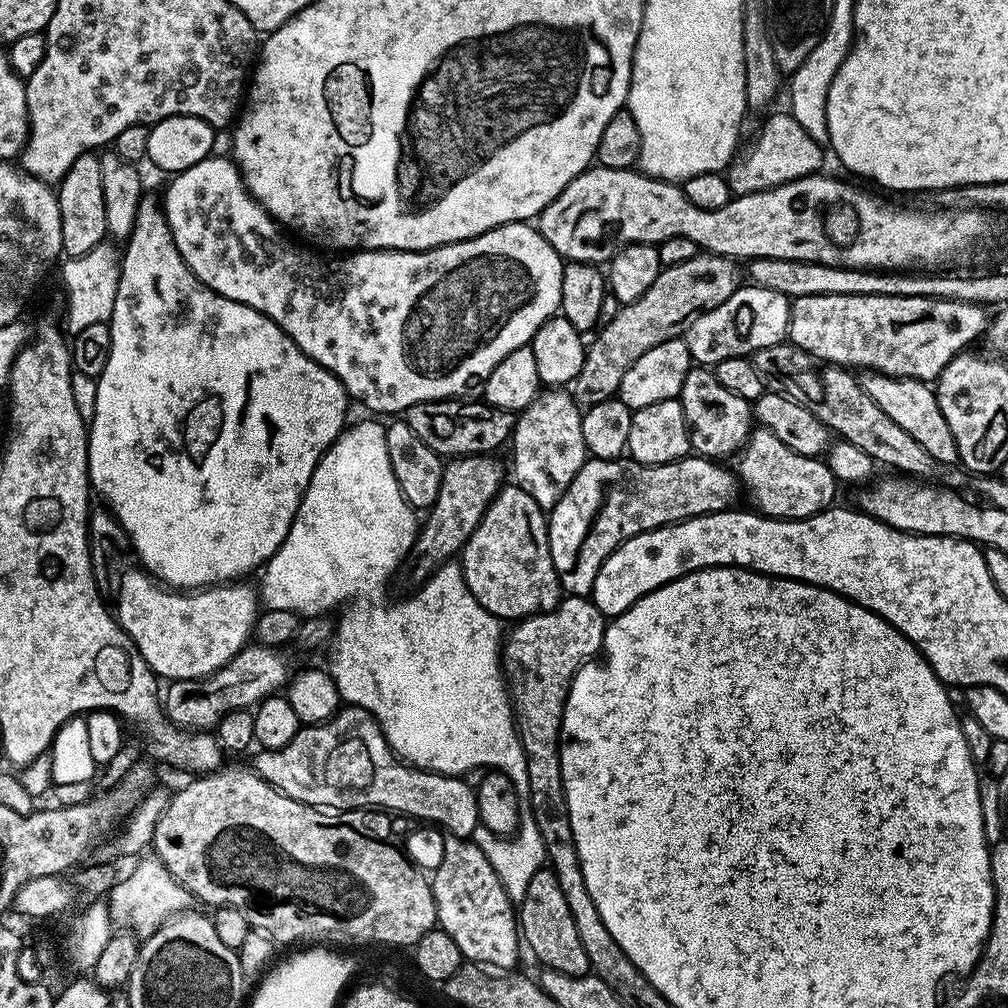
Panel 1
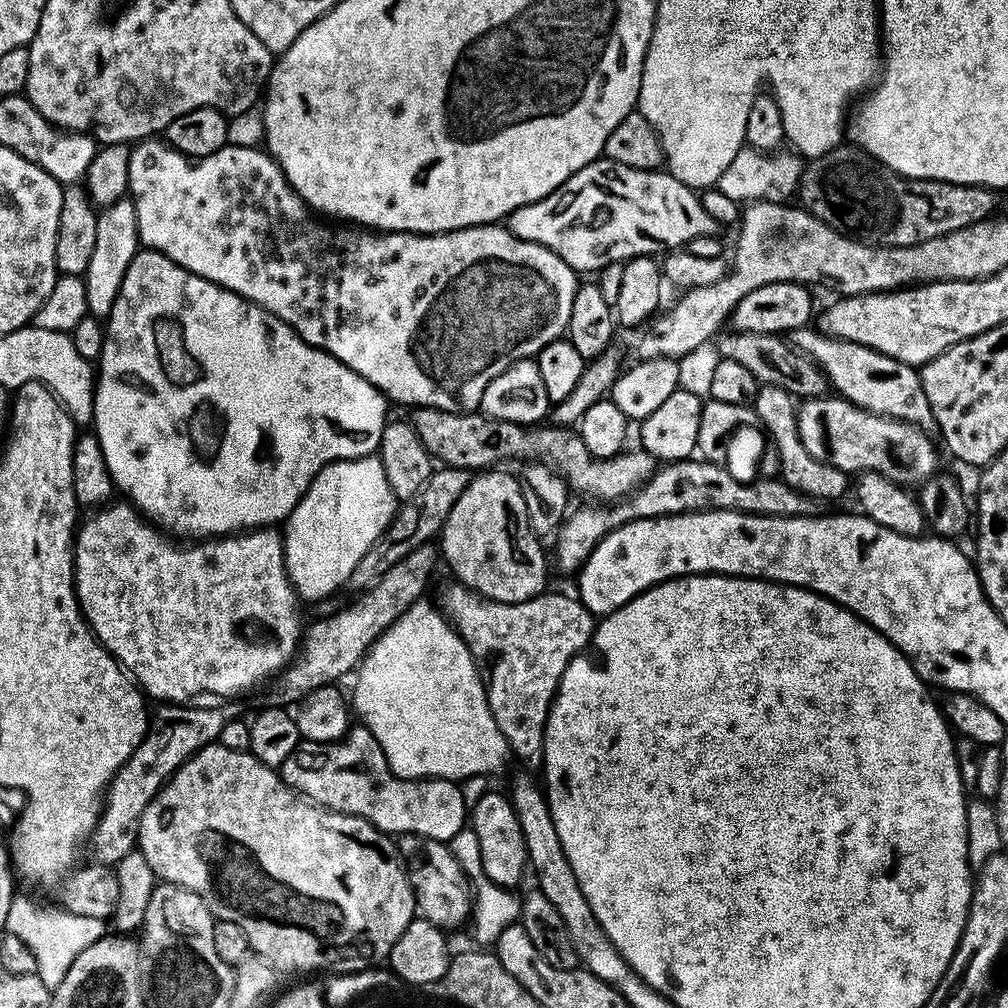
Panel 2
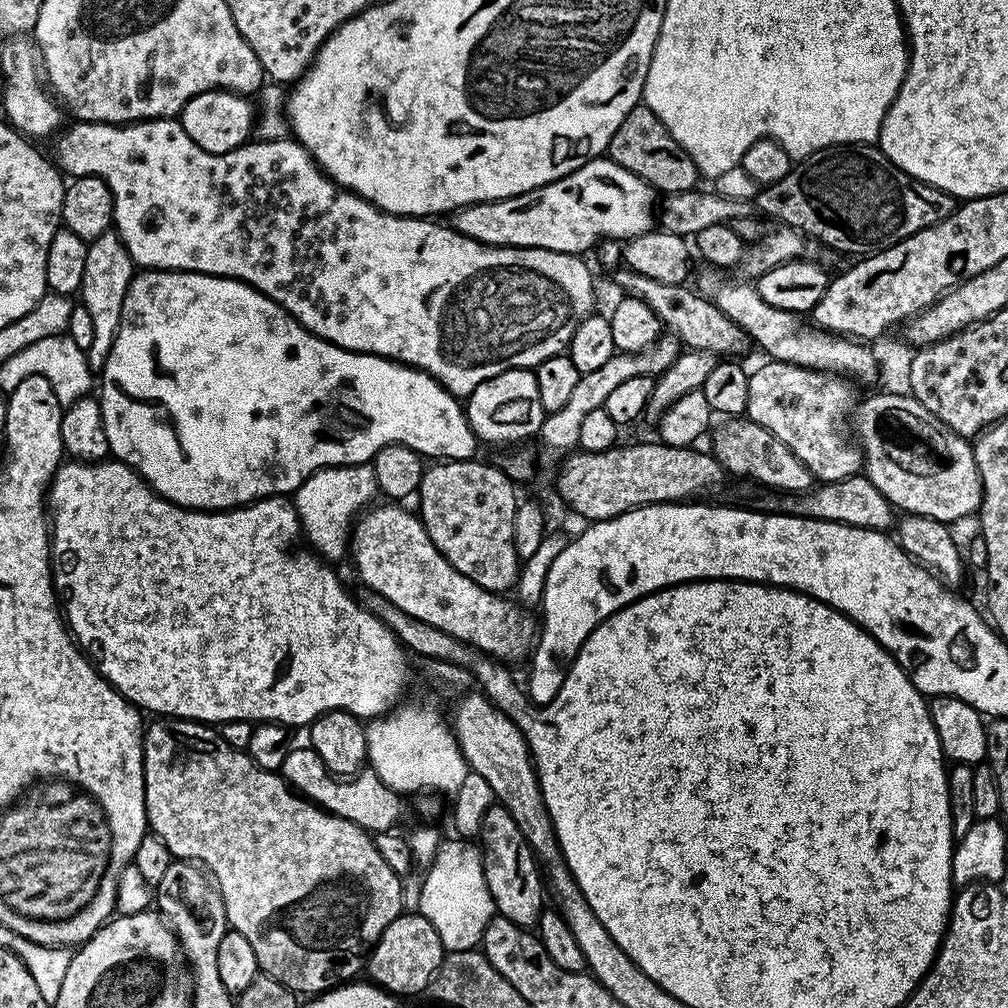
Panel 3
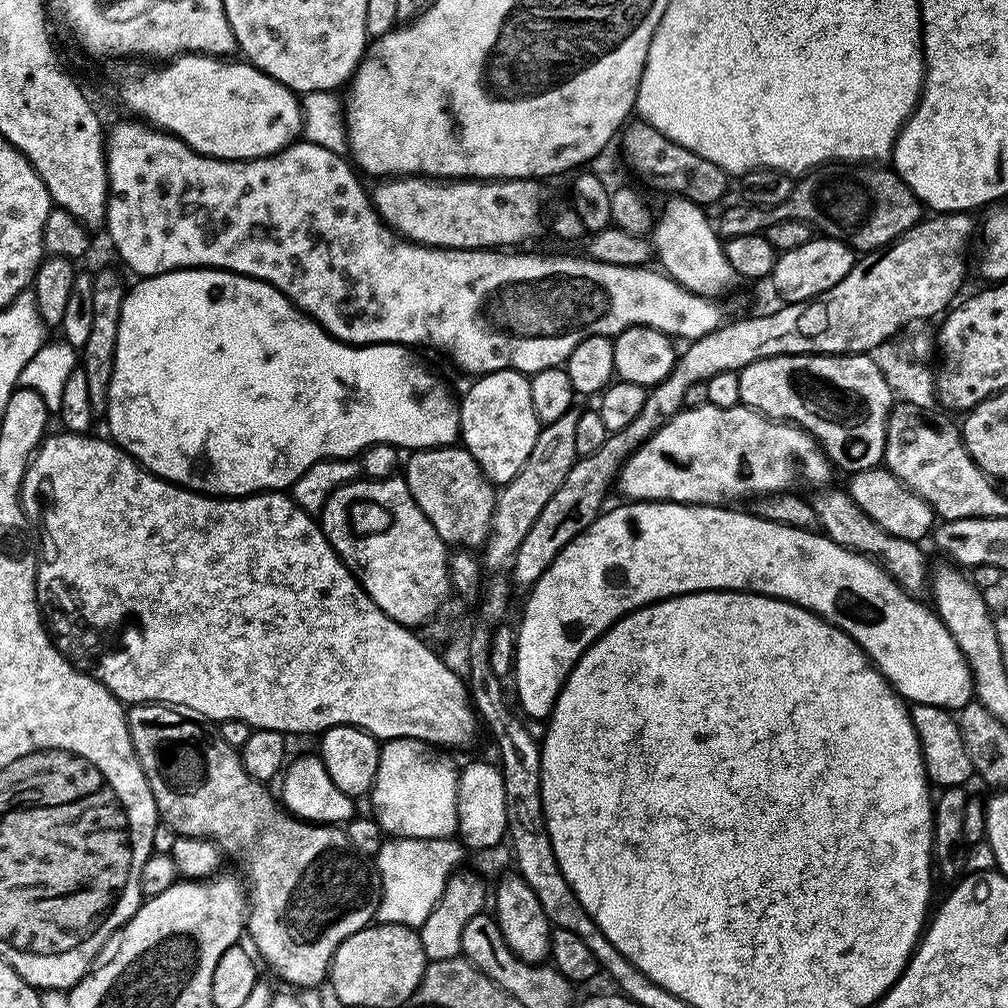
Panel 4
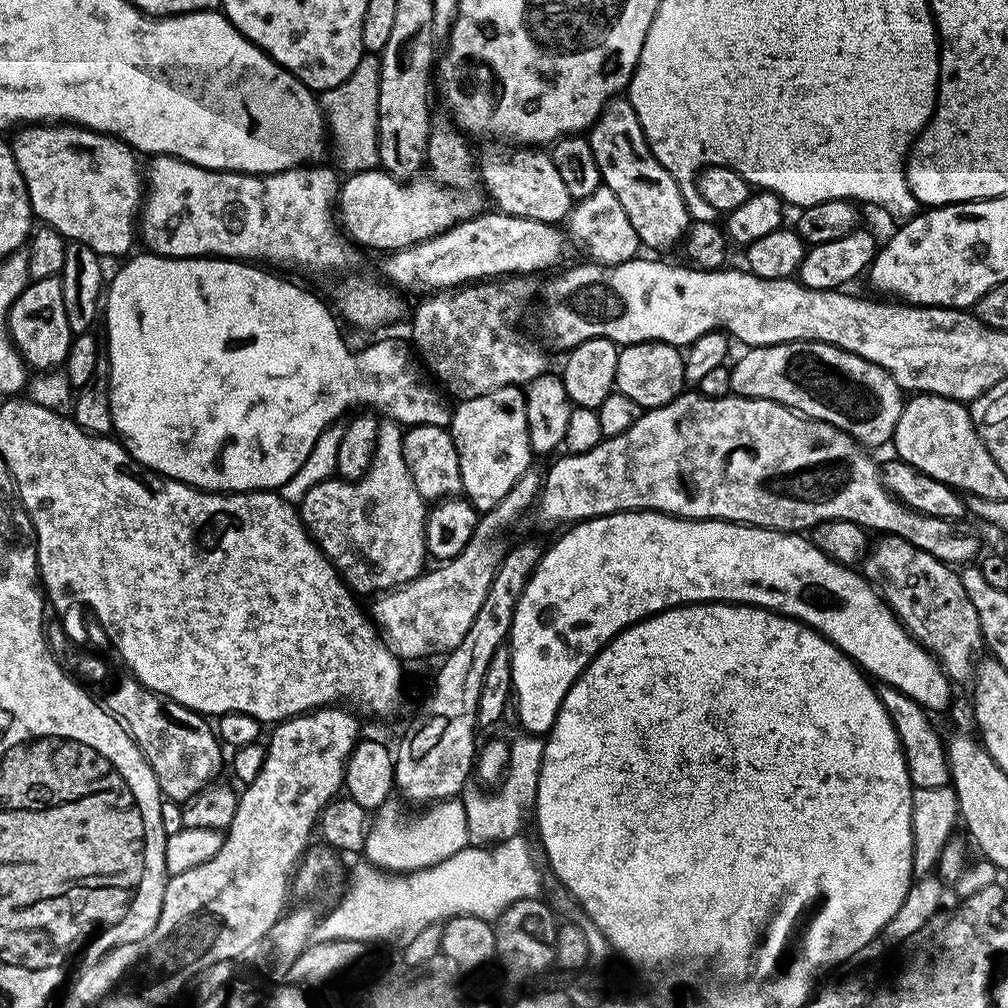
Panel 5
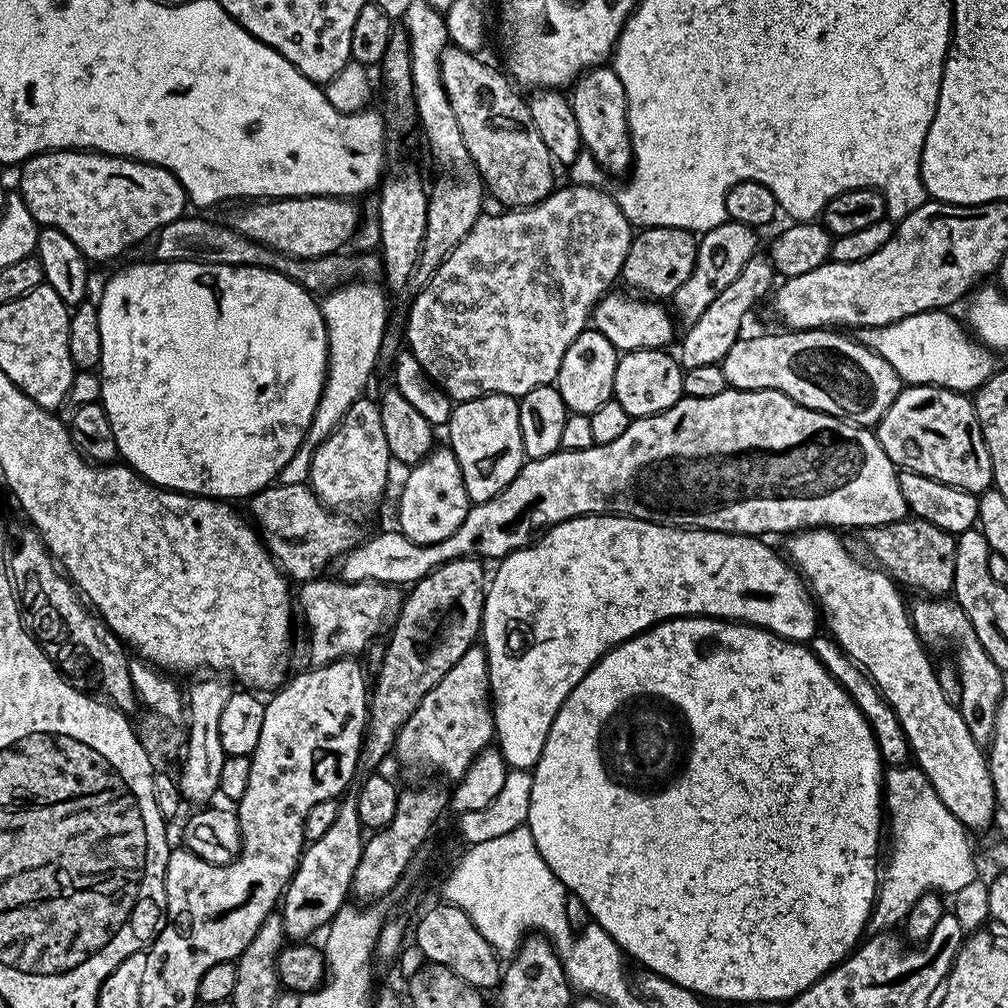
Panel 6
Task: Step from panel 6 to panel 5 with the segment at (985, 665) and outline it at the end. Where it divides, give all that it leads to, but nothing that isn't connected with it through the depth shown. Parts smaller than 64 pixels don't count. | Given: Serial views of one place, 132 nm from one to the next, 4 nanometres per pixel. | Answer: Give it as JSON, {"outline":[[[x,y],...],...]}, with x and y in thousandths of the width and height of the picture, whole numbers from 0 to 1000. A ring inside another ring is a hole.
{"outline":[[[874,531],[873,536],[862,543],[855,557],[855,570],[862,579],[871,581],[881,602],[890,615],[897,620],[899,626],[909,634],[929,656],[932,657],[941,676],[963,676],[970,652],[976,643],[974,621],[970,617],[970,609],[966,605],[966,597],[962,597],[962,589],[958,589],[958,581],[954,581],[952,567],[936,556],[927,554],[927,550],[919,550],[919,546],[911,546],[903,538],[890,532]]]}

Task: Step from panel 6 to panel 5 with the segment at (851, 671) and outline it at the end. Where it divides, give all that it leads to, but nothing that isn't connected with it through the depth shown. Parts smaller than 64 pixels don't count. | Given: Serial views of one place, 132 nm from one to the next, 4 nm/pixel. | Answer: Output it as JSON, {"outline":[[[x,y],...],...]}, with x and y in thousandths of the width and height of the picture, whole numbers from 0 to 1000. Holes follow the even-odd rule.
{"outline":[[[873,679],[871,686],[875,700],[879,704],[879,708],[883,710],[883,716],[887,718],[887,724],[893,733],[906,783],[931,784],[941,781],[944,769],[940,759],[938,736],[929,727],[922,703],[916,702],[914,698],[907,696],[907,692],[895,688],[881,679]]]}

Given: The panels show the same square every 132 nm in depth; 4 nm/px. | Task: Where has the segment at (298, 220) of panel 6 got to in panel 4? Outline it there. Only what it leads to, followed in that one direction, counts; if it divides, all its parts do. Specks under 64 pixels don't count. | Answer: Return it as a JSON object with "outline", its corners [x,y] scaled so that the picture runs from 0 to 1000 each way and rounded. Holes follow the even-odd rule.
{"outline":[[[395,175],[392,177],[381,177],[372,188],[368,188],[369,203],[373,205],[373,211],[382,222],[386,223],[392,230],[396,230],[405,238],[413,242],[425,242],[429,246],[474,246],[477,248],[496,248],[500,242],[516,242],[524,238],[536,226],[536,209],[540,206],[540,194],[536,191],[535,178],[526,179],[434,179],[423,175]]]}

